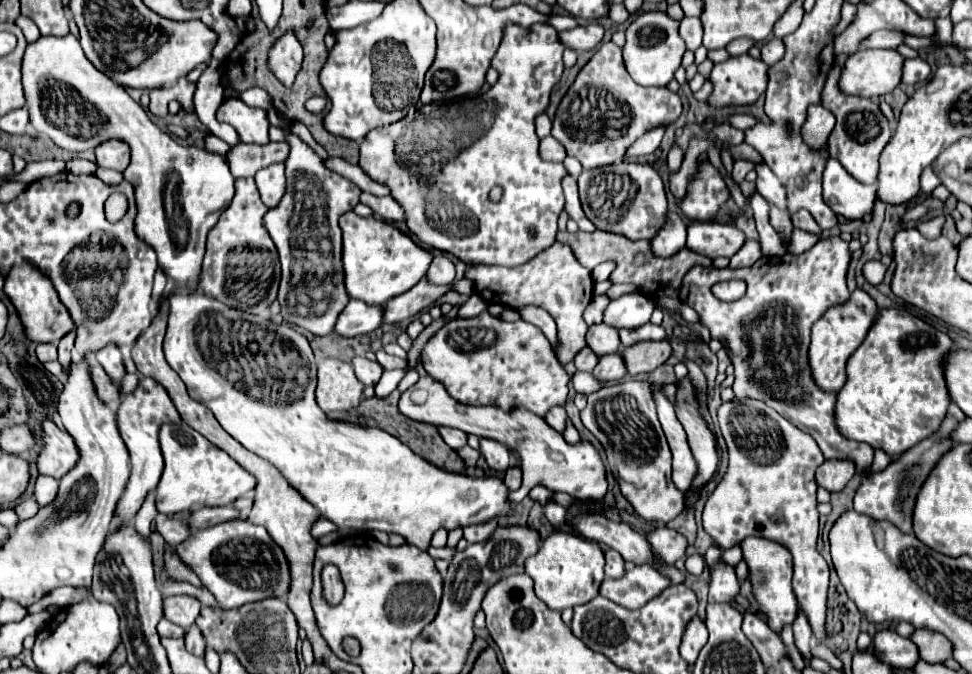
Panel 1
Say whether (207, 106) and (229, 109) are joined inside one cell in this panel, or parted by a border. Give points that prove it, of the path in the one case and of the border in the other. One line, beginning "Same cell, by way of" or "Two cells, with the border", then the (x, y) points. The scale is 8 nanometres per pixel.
Two cells, with the border (224, 97), (224, 101), (220, 104), (217, 111), (218, 122), (233, 126), (240, 135), (241, 141)

